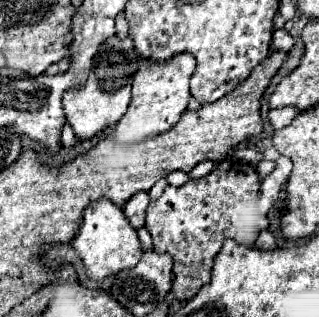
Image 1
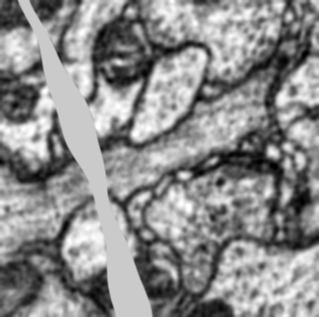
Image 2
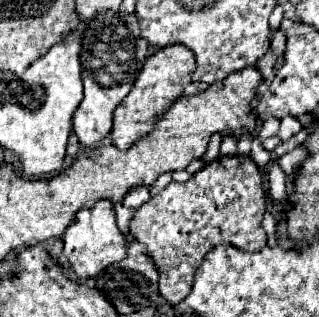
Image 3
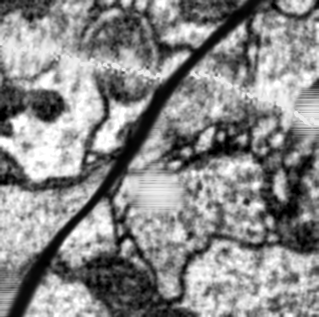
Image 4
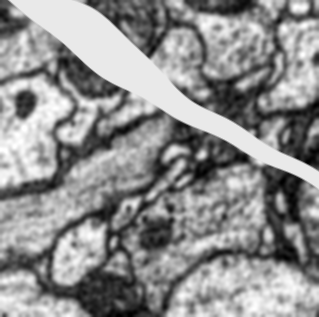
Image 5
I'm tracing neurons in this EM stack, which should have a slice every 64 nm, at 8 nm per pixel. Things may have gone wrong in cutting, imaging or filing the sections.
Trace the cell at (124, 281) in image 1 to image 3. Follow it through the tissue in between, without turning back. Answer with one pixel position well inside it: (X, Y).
(132, 284)

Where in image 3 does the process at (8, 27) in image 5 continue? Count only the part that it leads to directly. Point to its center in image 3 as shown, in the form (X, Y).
(19, 1)

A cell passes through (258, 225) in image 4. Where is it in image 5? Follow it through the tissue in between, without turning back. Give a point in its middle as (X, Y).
(224, 209)

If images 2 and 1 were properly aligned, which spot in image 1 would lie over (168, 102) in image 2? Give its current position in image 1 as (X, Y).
(152, 108)

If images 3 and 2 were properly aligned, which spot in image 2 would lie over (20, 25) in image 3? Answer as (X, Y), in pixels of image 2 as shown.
(16, 26)

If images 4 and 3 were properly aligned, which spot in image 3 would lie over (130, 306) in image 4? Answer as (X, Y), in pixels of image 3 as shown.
(130, 309)

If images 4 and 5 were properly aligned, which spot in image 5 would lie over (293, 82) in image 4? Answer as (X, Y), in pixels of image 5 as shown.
(317, 81)

